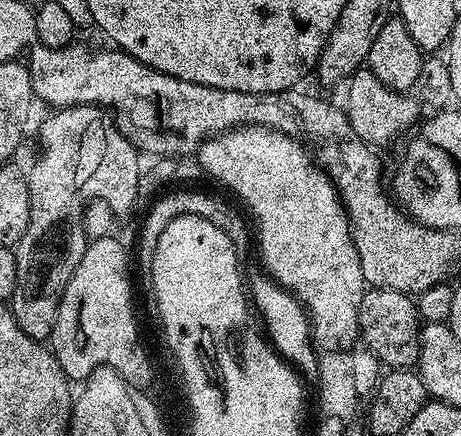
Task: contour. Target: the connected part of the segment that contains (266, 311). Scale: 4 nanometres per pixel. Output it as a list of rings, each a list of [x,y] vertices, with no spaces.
[[[252,273],[245,283],[251,305],[255,308],[261,320],[271,347],[277,350],[278,354],[290,365],[296,367],[303,379],[317,379],[319,366],[314,350],[309,315],[305,307],[291,292],[278,285],[269,274]]]

